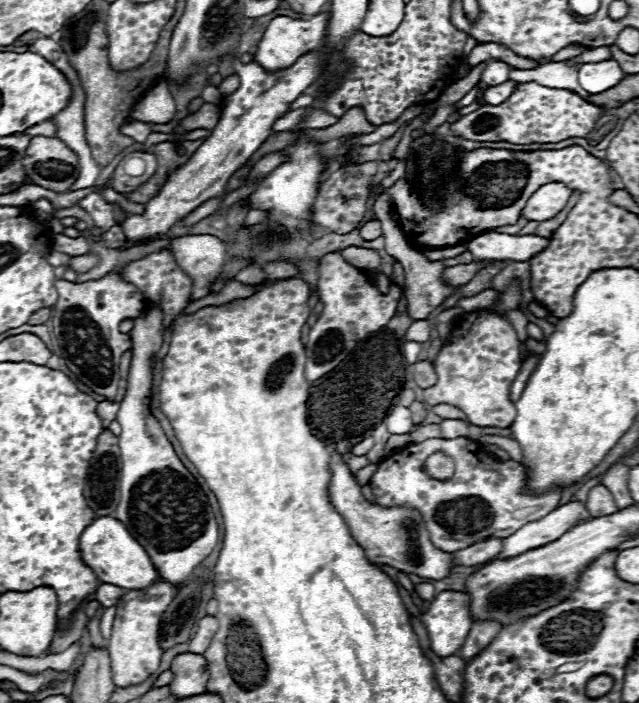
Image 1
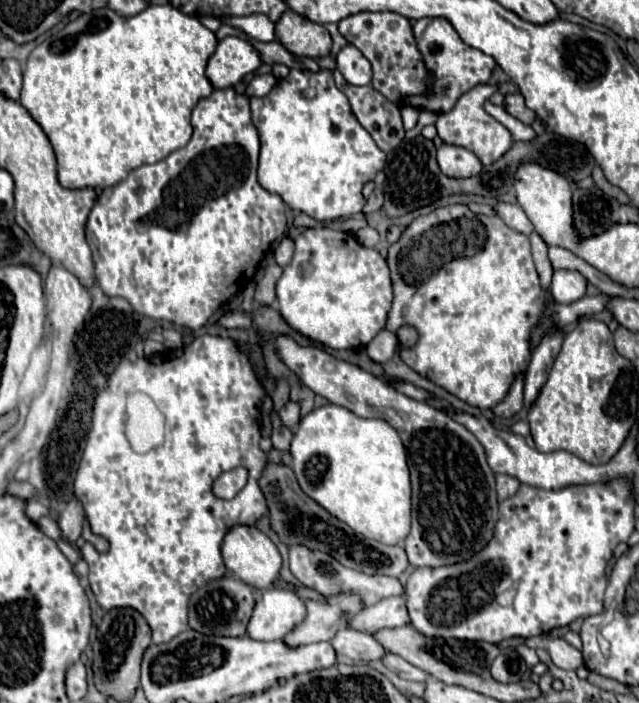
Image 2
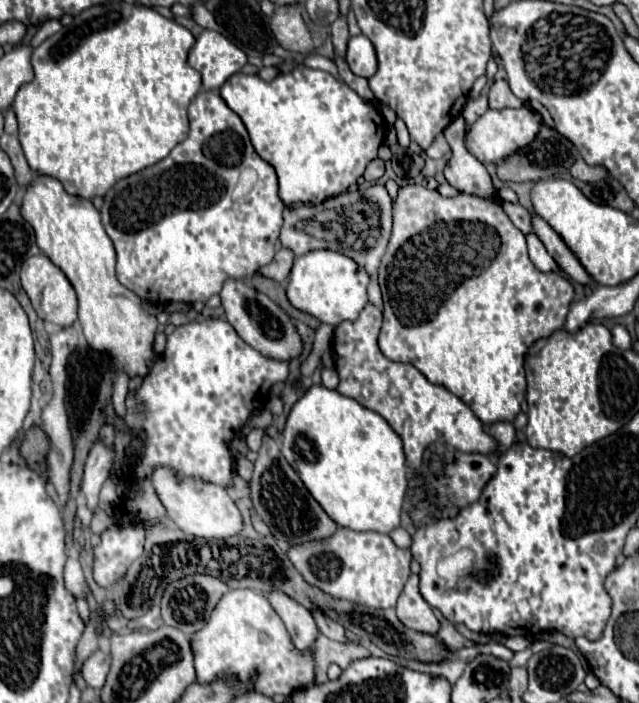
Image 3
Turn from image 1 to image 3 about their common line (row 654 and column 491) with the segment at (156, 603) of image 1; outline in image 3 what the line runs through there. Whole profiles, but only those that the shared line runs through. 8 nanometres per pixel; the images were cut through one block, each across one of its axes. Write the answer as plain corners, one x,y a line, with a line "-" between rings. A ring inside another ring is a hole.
528,106
522,108
502,108
502,110
486,110
472,126
466,136
466,148
482,162
502,162
514,152
526,148
536,134
540,132
542,126
542,116
534,110
528,110

